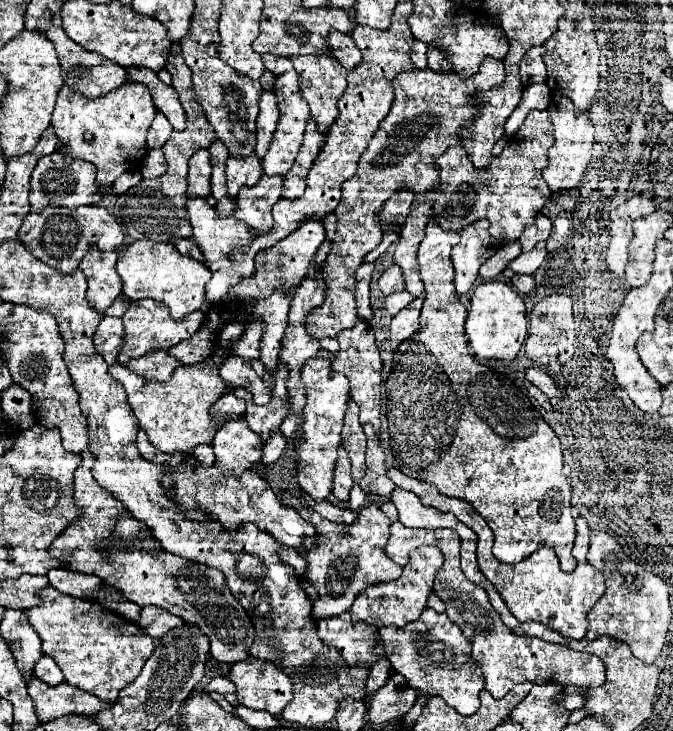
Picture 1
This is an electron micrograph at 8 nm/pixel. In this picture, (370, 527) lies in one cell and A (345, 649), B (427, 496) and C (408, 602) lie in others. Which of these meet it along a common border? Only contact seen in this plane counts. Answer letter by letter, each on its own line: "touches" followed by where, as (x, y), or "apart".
A: touches (332, 615)
B: apart
C: touches (375, 585)

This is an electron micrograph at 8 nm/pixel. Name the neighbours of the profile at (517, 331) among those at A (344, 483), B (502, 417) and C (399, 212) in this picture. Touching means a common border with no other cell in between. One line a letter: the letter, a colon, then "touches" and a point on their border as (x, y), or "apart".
A: apart
B: touches (464, 324)
C: apart

